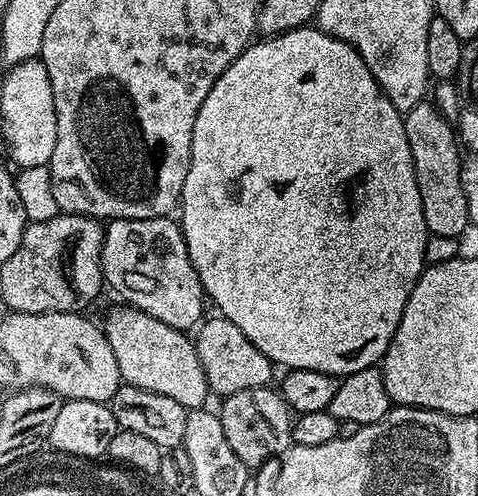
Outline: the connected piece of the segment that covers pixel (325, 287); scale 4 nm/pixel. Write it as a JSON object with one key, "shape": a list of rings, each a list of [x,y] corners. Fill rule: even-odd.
{"shape":[[[315,26],[295,28],[289,32],[282,32],[277,36],[264,36],[257,39],[249,44],[242,54],[238,54],[238,58],[234,58],[234,62],[221,74],[218,82],[214,82],[210,94],[206,94],[206,102],[202,102],[202,106],[194,118],[190,170],[186,174],[186,182],[182,186],[182,194],[178,205],[178,223],[184,229],[184,241],[188,247],[190,262],[202,282],[207,299],[211,303],[213,300],[220,307],[217,308],[219,315],[224,316],[230,322],[234,322],[234,326],[238,326],[238,330],[242,330],[242,334],[246,334],[246,338],[250,338],[250,342],[254,342],[254,346],[258,346],[258,350],[262,350],[262,354],[266,354],[266,358],[271,360],[273,365],[280,367],[281,364],[281,369],[284,370],[294,368],[298,370],[318,370],[322,374],[330,374],[337,378],[349,376],[358,370],[375,368],[383,361],[386,350],[394,338],[394,330],[398,330],[398,322],[402,322],[402,310],[406,310],[410,290],[414,290],[418,278],[425,270],[424,251],[430,235],[426,226],[426,218],[422,214],[422,194],[418,194],[418,182],[414,174],[410,142],[406,142],[406,126],[404,125],[402,113],[393,106],[388,95],[380,89],[374,74],[370,74],[366,62],[362,62],[362,54],[358,54],[358,50],[354,50],[354,46],[326,34],[322,29]]]}

